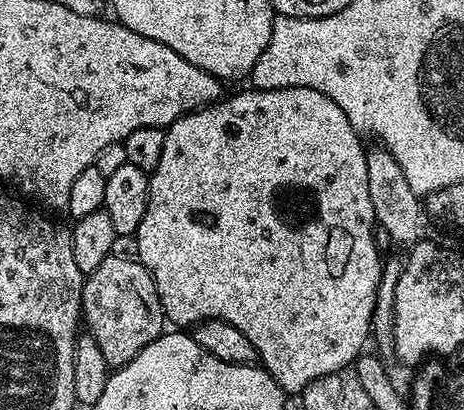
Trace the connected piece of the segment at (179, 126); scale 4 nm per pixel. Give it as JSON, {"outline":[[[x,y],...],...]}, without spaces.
{"outline":[[[252,86],[249,89],[249,92],[234,93],[229,100],[221,98],[214,104],[197,108],[195,112],[188,112],[185,116],[179,116],[173,124],[168,125],[164,134],[162,158],[158,162],[158,166],[150,173],[148,181],[148,205],[146,206],[146,214],[142,218],[142,222],[135,234],[137,242],[135,255],[138,257],[140,263],[148,269],[150,275],[152,275],[152,281],[158,290],[158,298],[162,302],[164,314],[169,325],[195,326],[203,320],[220,319],[222,322],[230,323],[231,326],[236,326],[238,330],[242,330],[242,334],[246,334],[246,338],[250,338],[250,342],[254,342],[254,350],[256,351],[259,363],[272,375],[274,382],[278,382],[278,386],[284,393],[298,394],[307,384],[314,382],[314,378],[335,376],[343,373],[342,370],[347,364],[348,367],[355,365],[356,357],[365,351],[364,343],[369,343],[370,340],[372,316],[376,312],[376,295],[378,294],[378,286],[380,285],[382,259],[380,260],[380,252],[376,249],[376,236],[372,233],[374,230],[377,231],[378,225],[376,215],[374,214],[374,206],[370,202],[370,182],[366,178],[368,152],[366,148],[360,145],[360,140],[362,140],[361,133],[357,132],[354,126],[350,126],[346,114],[333,100],[326,98],[326,94],[322,94],[313,88],[257,88]]]}

